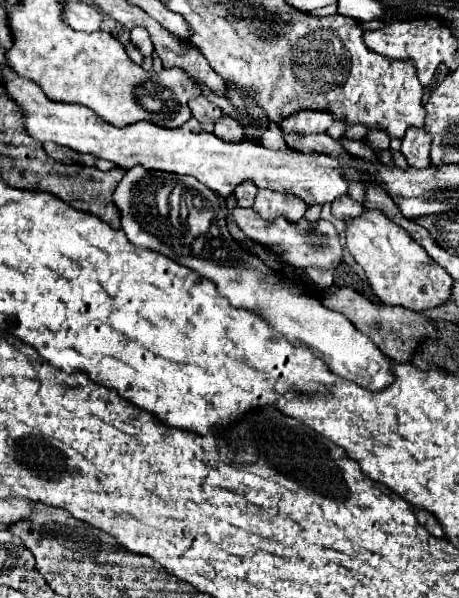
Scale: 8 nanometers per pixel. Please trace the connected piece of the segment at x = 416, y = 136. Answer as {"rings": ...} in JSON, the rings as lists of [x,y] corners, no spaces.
{"rings":[[[408,128],[400,150],[406,156],[408,164],[416,168],[424,168],[430,164],[430,144],[432,138],[424,128]]]}

